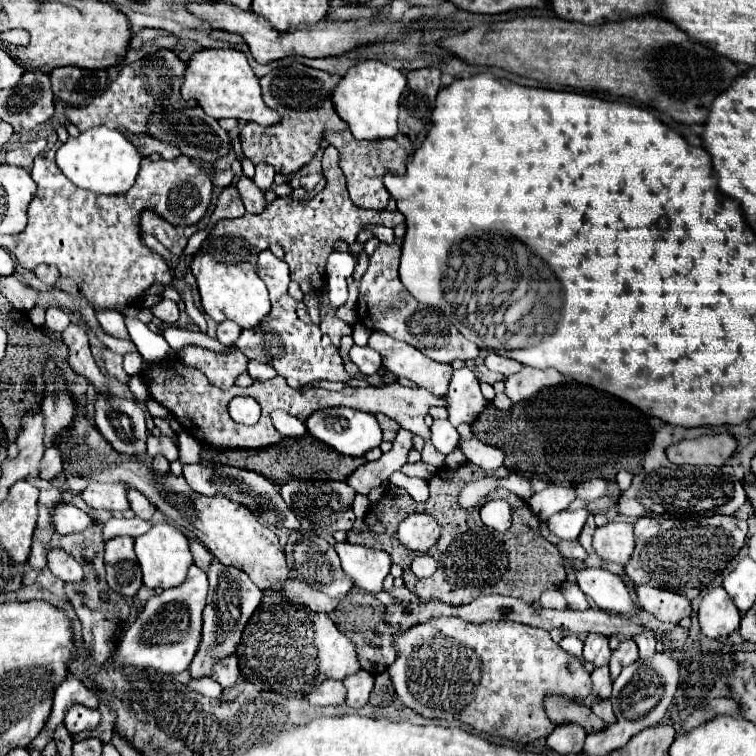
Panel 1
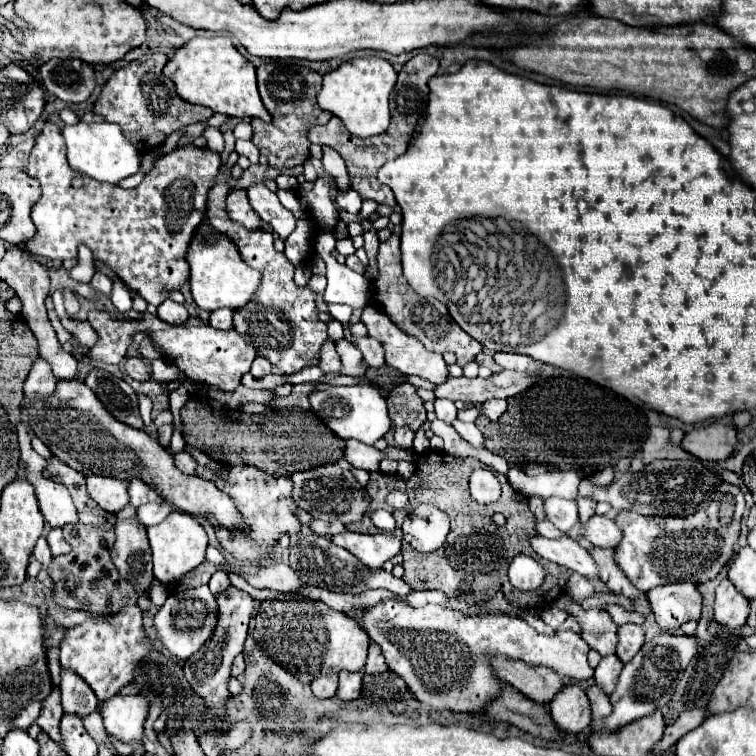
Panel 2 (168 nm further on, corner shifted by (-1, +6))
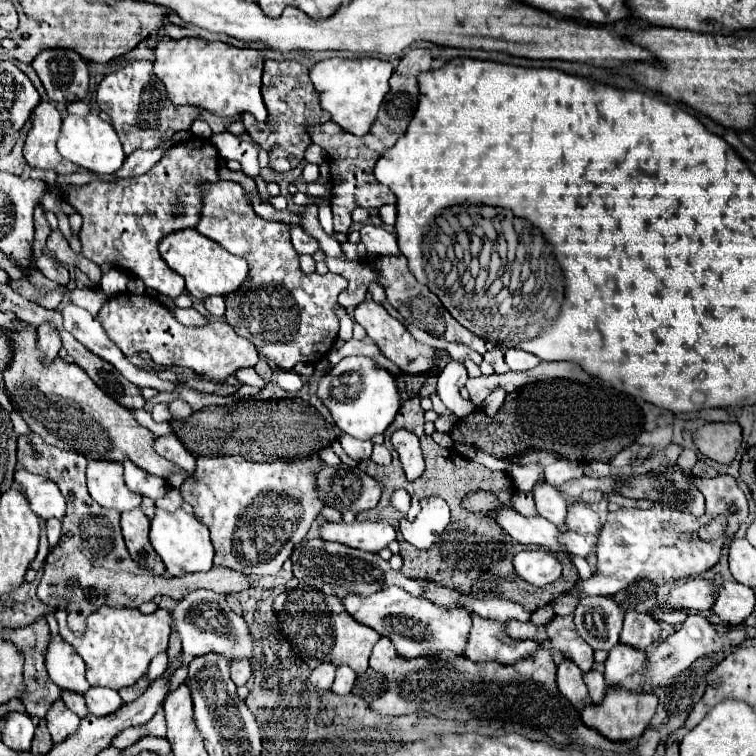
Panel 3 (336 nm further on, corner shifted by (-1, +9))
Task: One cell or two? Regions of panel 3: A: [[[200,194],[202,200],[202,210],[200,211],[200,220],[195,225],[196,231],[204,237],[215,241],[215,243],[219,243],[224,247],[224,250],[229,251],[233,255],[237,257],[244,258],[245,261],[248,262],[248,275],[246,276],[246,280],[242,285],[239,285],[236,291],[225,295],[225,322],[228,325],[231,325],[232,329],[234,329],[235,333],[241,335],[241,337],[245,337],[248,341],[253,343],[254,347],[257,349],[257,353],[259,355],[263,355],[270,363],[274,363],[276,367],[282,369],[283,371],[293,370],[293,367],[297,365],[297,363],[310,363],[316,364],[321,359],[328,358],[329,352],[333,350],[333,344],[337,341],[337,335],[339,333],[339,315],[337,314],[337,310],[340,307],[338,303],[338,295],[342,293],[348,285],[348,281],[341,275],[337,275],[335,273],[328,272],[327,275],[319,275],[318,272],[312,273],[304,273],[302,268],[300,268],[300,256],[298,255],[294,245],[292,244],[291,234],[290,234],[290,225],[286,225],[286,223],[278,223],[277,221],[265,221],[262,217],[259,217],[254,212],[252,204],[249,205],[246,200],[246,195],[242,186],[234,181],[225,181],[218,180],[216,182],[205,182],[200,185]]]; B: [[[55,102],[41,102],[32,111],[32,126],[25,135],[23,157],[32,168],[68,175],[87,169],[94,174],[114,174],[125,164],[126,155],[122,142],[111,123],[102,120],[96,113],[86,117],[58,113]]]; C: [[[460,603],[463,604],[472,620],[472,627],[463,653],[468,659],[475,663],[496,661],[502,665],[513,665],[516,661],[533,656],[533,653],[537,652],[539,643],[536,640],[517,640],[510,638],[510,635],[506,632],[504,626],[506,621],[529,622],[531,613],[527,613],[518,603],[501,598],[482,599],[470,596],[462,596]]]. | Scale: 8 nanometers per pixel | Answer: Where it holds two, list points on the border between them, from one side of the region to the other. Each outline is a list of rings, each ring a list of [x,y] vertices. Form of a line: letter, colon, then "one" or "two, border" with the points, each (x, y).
A: one
B: two, border (63, 115), (55, 142), (56, 148), (67, 160), (71, 160), (80, 168)
C: two, border (467, 610), (471, 609), (485, 618), (503, 622)

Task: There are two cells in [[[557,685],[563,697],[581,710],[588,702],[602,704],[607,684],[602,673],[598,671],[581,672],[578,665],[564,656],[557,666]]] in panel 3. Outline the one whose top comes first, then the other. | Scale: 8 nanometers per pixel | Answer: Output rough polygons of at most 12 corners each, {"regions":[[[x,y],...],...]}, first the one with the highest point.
{"regions":[[[569,657],[557,666],[557,685],[578,710],[591,702],[583,672]],[[583,672],[591,703],[602,704],[607,689],[604,675]]]}

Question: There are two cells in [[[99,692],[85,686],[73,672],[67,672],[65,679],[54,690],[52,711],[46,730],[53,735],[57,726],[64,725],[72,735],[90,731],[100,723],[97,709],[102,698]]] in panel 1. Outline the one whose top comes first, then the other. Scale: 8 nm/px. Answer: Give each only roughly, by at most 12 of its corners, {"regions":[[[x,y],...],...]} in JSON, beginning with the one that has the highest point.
{"regions":[[[73,672],[54,690],[45,727],[53,735],[65,711],[82,705],[97,709],[99,692],[85,686]],[[73,705],[63,725],[72,735],[100,723],[98,709]]]}

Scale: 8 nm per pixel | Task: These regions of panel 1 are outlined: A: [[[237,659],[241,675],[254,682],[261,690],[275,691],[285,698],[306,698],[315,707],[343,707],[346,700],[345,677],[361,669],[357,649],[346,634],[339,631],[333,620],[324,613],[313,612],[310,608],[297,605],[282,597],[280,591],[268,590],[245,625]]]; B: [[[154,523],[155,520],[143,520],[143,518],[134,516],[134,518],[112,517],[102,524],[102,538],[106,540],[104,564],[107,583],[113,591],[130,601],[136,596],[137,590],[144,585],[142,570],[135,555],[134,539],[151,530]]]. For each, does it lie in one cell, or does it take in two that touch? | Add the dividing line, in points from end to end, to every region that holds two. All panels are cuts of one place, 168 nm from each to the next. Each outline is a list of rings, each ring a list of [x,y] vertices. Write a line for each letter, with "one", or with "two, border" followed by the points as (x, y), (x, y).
A: two, border (342, 681), (340, 679), (326, 678), (306, 697)
B: two, border (134, 538), (131, 535), (117, 535), (106, 541)

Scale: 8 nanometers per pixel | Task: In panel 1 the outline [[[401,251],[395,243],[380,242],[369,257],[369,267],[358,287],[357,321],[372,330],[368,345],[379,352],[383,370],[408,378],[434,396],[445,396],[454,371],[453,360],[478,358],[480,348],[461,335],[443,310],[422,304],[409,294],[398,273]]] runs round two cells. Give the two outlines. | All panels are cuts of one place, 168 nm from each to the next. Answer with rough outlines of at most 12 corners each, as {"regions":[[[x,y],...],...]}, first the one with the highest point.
{"regions":[[[380,242],[358,287],[357,321],[451,364],[478,358],[443,310],[398,273]],[[375,329],[383,370],[445,396],[454,369]]]}

